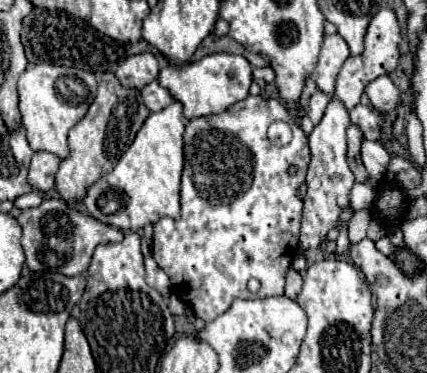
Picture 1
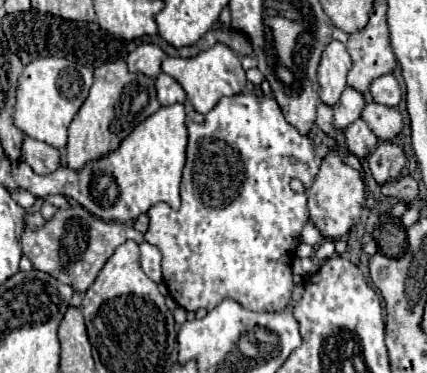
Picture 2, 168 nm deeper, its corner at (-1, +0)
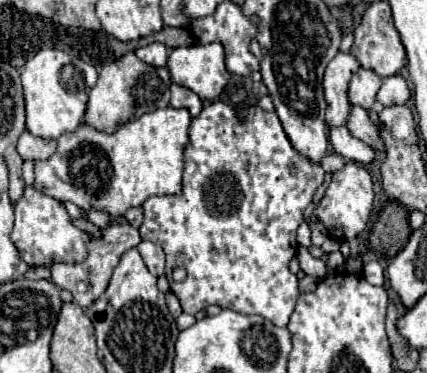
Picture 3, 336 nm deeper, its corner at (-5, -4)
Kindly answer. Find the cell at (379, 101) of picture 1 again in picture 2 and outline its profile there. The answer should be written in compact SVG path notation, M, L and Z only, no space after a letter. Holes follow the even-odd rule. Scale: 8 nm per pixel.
M392 73L374 79L370 85L370 93L376 103L386 105L386 107L396 107L402 99L402 89Z

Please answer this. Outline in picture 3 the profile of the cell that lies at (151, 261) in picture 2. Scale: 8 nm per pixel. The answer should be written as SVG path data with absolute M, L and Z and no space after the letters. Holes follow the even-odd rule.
M142 241L138 245L138 251L140 255L144 257L144 263L146 267L150 269L152 275L162 275L164 273L164 251L158 243L152 243L152 241Z

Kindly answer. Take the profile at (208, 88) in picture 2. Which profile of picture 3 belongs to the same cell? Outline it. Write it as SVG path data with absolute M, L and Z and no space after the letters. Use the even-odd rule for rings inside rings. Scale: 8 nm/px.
M220 43L208 45L192 45L192 47L176 47L168 57L168 71L172 81L192 89L202 101L214 101L230 87L230 73L224 65L224 51Z

